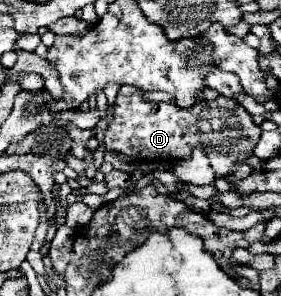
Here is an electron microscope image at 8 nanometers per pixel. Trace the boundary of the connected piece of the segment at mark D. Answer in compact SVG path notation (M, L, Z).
M121 86L119 94L117 94L117 102L115 102L115 110L113 110L113 120L105 132L105 148L109 152L117 152L129 160L135 162L149 162L149 160L165 160L165 162L177 162L177 160L187 160L191 158L193 150L197 146L201 146L213 166L213 170L217 172L217 176L227 178L229 170L235 166L235 162L253 156L253 148L257 146L257 140L261 136L261 128L253 122L251 114L237 104L231 98L219 96L215 100L201 100L197 102L197 106L193 106L193 110L181 110L179 106L171 104L171 102L151 102L143 96L143 92L135 86Z

